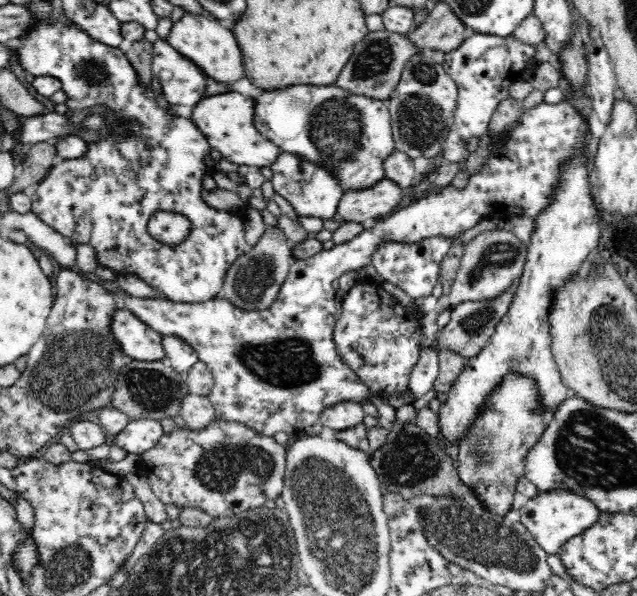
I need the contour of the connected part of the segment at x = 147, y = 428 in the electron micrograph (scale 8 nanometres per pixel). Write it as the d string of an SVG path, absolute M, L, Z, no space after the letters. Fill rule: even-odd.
M143 417L130 422L123 432L115 435L115 442L128 454L139 455L155 448L164 434L159 420Z

